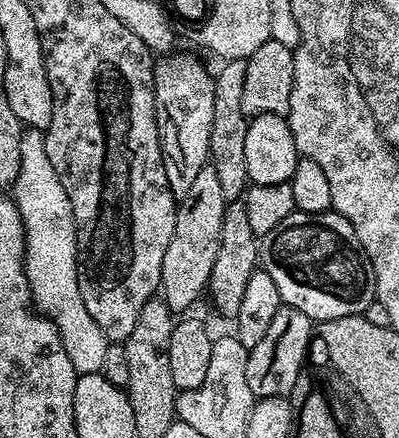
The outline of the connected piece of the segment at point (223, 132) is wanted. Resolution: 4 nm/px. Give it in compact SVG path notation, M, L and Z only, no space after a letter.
M228 61L221 66L222 70L217 70L214 79L214 94L216 95L216 108L212 114L212 139L210 140L210 159L209 164L213 165L216 175L220 178L220 187L224 190L227 202L239 200L245 194L248 188L248 182L246 180L246 168L244 167L244 135L246 134L246 123L248 118L244 115L244 107L240 107L240 98L244 96L244 75L246 74L246 62L245 61Z

